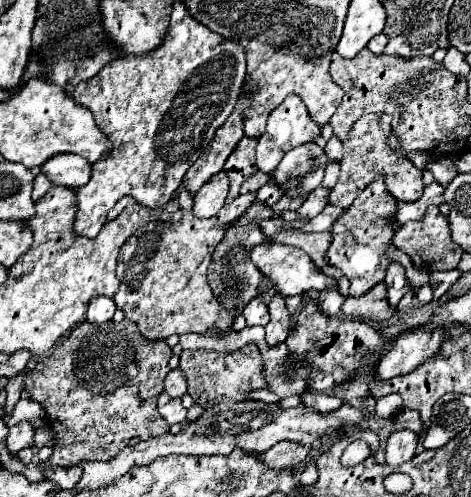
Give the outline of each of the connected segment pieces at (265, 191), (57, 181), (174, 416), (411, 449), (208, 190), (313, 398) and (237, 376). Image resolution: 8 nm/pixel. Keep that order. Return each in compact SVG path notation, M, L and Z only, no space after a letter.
M268 181L268 183L258 191L258 195L256 195L256 199L258 199L260 203L266 203L266 205L270 205L270 207L272 207L280 197L282 197L282 193L280 193L276 181Z
M62 153L54 155L42 165L42 173L48 175L48 179L54 185L64 185L64 187L82 187L90 181L92 177L92 165L87 159L72 153Z
M162 391L162 395L158 397L158 411L170 425L186 419L186 409L182 407L182 399L172 399L166 391Z
M398 431L388 437L386 443L386 463L396 467L406 461L410 461L416 455L418 447L418 435L414 431Z
M218 173L216 177L212 177L212 181L206 183L204 189L200 189L194 195L194 215L202 219L214 217L224 207L228 187L230 187L230 181L226 173Z
M302 393L300 395L302 403L316 409L316 411L322 411L322 413L330 413L334 409L338 409L342 405L342 399L336 397L336 395L324 395L324 393Z
M254 343L234 353L216 353L206 349L182 351L180 369L186 373L188 393L204 409L214 407L218 403L226 403L226 401L246 401L252 391L268 387L266 375L264 375L264 361Z

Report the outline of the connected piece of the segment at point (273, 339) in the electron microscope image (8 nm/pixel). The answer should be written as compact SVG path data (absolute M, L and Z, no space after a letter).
M274 295L270 305L270 323L266 325L266 341L270 347L284 343L290 333L290 317L286 309L286 299L282 295Z

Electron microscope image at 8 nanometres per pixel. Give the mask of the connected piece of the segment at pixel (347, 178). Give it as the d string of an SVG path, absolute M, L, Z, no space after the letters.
M364 115L356 121L350 131L350 139L344 141L344 157L340 161L340 179L330 191L332 205L352 205L352 201L378 177L386 177L386 189L398 201L412 203L422 197L424 183L422 171L414 167L414 163L406 157L396 155L388 145L388 133L392 129L390 115Z

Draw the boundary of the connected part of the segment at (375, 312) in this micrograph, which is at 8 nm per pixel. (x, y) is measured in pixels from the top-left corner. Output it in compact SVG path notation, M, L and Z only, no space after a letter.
M380 283L362 297L346 297L342 305L342 313L350 319L360 319L366 323L370 321L382 323L394 315L394 309L388 305L386 285Z

